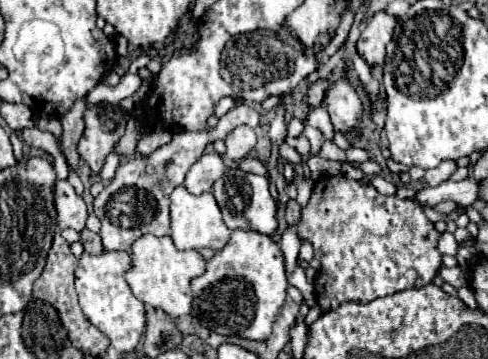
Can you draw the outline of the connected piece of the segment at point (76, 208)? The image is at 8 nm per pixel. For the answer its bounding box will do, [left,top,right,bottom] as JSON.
[55,181,87,231]

